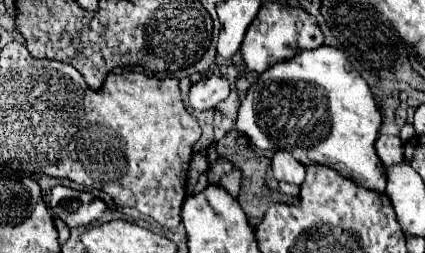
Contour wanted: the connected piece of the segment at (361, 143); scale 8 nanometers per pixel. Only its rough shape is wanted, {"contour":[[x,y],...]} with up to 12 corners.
{"contour":[[340,49],[262,71],[238,129],[256,147],[386,189],[382,115]]}

